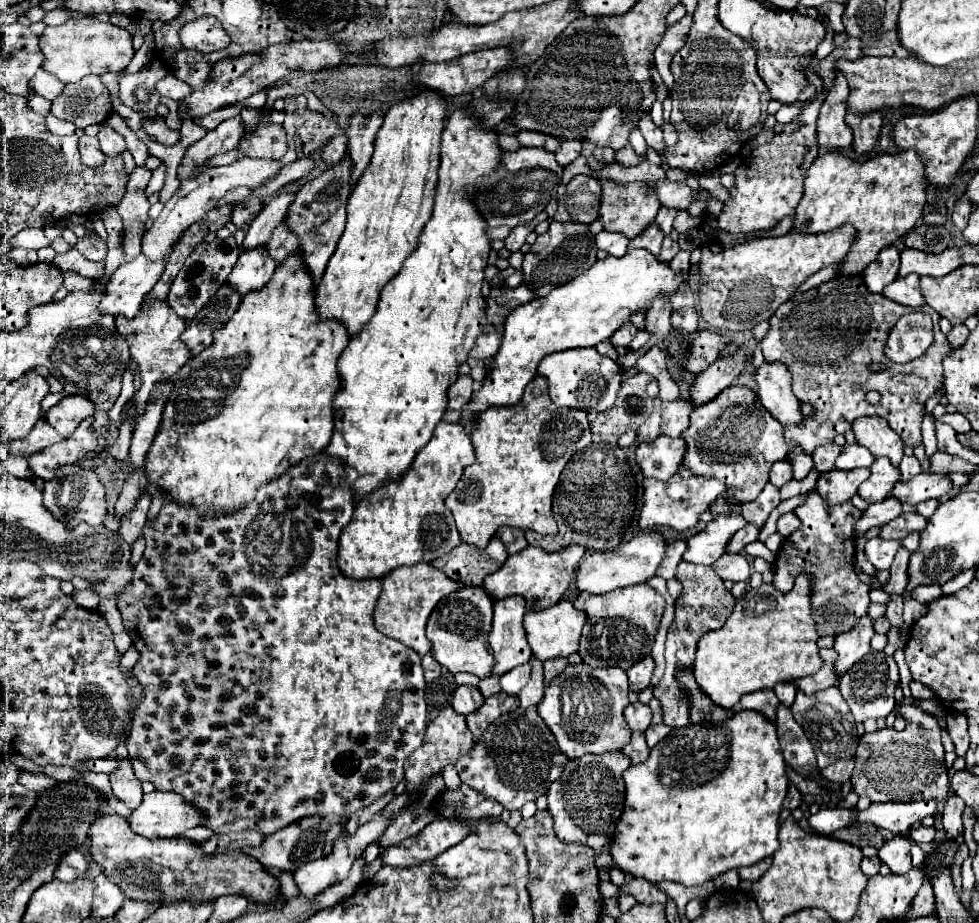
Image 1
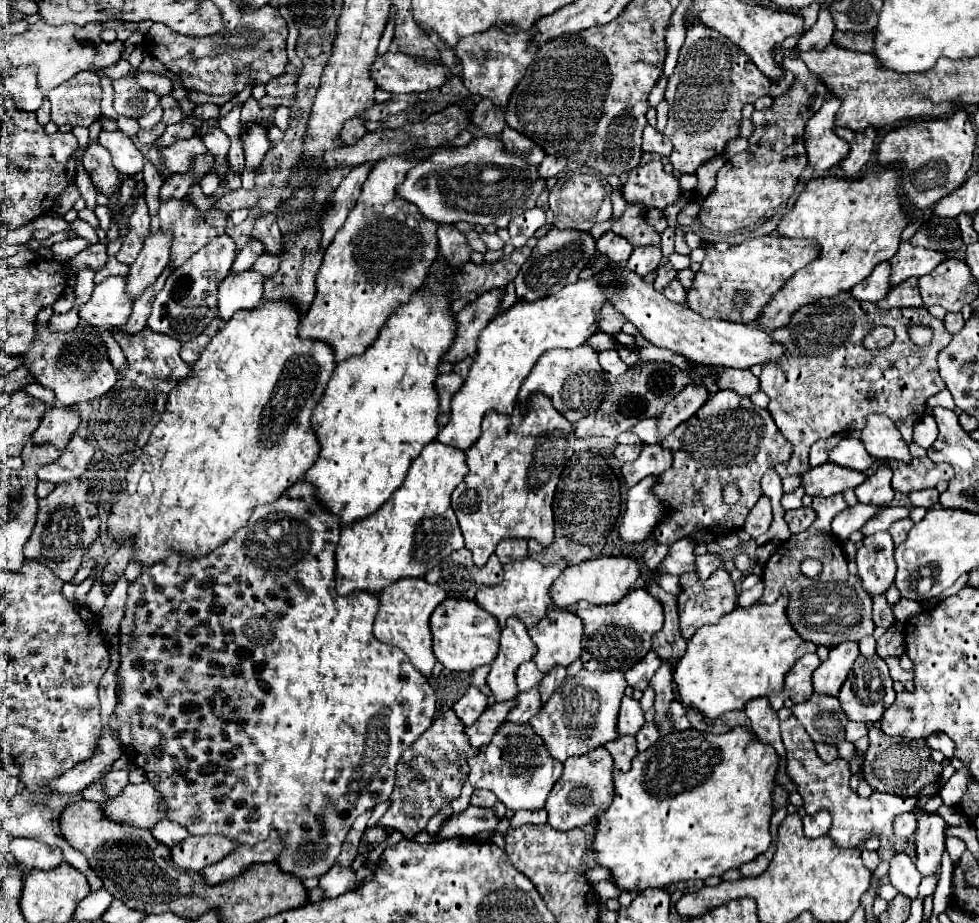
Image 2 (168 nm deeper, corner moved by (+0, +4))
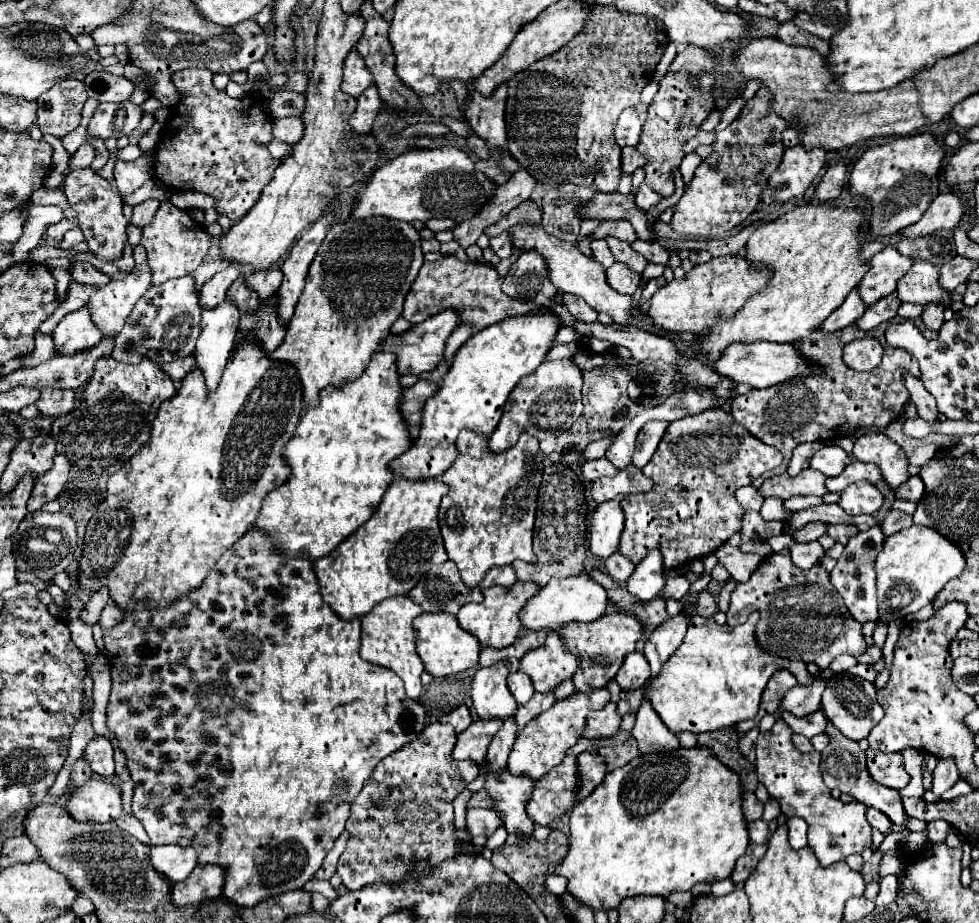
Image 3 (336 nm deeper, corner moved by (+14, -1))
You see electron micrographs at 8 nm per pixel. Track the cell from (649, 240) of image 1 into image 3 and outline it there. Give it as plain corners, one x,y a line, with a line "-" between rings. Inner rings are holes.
613,263
605,271
605,275
607,275
607,283
617,293
623,293
623,295
633,295
641,283
641,277
635,275
633,271
629,271
629,267
621,267
621,263

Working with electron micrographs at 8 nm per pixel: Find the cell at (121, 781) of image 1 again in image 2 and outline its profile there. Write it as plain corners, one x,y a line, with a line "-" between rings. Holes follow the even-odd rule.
117,770
117,772
111,772
107,776
107,784
105,784
105,792
115,798
119,796
119,792
123,792
123,786
131,784
129,782
129,770

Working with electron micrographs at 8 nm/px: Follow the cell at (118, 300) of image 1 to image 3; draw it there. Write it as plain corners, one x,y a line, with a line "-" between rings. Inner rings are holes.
87,307
77,309
61,319
51,333
55,355
75,355
95,347
101,341
101,333
93,327

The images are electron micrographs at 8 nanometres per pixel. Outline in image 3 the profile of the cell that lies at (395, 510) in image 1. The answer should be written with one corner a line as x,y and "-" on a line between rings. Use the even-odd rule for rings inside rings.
393,479
373,517
331,555
313,565
323,601
341,619
361,619
383,599
407,595
425,577
429,567
447,561
437,521
439,503
447,491
449,487
441,479

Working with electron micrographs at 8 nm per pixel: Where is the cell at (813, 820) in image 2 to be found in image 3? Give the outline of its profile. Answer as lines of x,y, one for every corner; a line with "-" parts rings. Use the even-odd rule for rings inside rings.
797,817
787,819
787,829
789,829
789,843
793,849
801,849
807,845
807,823
803,819

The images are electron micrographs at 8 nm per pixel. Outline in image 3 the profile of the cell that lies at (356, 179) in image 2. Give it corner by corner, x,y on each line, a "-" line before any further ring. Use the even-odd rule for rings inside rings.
327,213
321,217
321,221
313,223
311,229
307,229
303,233
303,237
293,245
293,249
289,251
289,257
281,265
283,281
277,291
277,295
279,295
277,317
283,327
287,327
289,319
293,317
297,299
305,285
305,275
309,269
309,263
313,261
313,255
317,253
321,241
325,239
325,233
331,227
331,223
333,223
333,213

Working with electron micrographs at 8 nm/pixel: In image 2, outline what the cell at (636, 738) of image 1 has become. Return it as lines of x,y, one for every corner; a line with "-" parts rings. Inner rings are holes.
619,736
613,742
607,742
605,748
611,752
615,760
615,770
627,772
631,768
631,760
637,756
637,742
635,736

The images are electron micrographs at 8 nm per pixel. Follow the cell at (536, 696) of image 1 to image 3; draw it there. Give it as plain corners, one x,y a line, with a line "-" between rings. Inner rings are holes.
507,719
501,727
501,731
493,737
489,751
487,751
487,763
489,773
501,773
507,767
507,757
511,753
511,747
517,737
517,725
513,719

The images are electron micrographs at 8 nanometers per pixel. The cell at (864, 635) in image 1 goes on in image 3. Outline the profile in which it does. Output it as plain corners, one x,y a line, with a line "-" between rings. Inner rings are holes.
819,675
813,677
811,687
801,687
795,685
793,689
789,689
781,701
779,711
787,711
795,717
805,717
809,713
815,713
821,709
821,695
825,691
825,681
819,679

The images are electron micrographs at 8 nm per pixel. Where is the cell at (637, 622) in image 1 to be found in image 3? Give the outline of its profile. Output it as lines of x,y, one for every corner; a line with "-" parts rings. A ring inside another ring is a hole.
617,611
611,615
603,615
593,623
569,623
559,629
559,635
565,649
579,659
579,669
573,677
573,683
577,691
585,693
605,687
617,675
625,655
635,649
635,643
641,637
641,623
633,615

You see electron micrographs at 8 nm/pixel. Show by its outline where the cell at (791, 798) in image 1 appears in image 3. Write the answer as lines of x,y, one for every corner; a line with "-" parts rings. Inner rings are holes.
743,793
743,815
745,815
745,821
757,821
761,819
763,815
763,803
757,801
757,797
753,793

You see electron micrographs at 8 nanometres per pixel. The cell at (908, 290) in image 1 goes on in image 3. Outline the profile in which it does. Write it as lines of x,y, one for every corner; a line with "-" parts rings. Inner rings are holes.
885,295
885,299
879,299
873,307
867,307
865,313
855,321
855,325
861,331
871,331
879,323
893,319
897,309
899,309
899,305
901,305
901,301
895,295

